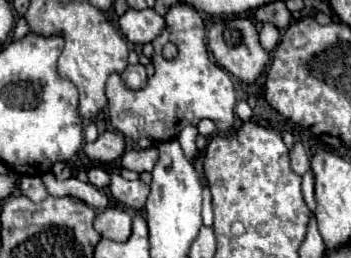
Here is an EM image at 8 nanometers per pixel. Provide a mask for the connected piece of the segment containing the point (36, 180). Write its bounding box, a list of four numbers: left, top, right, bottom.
[19,176,47,202]

